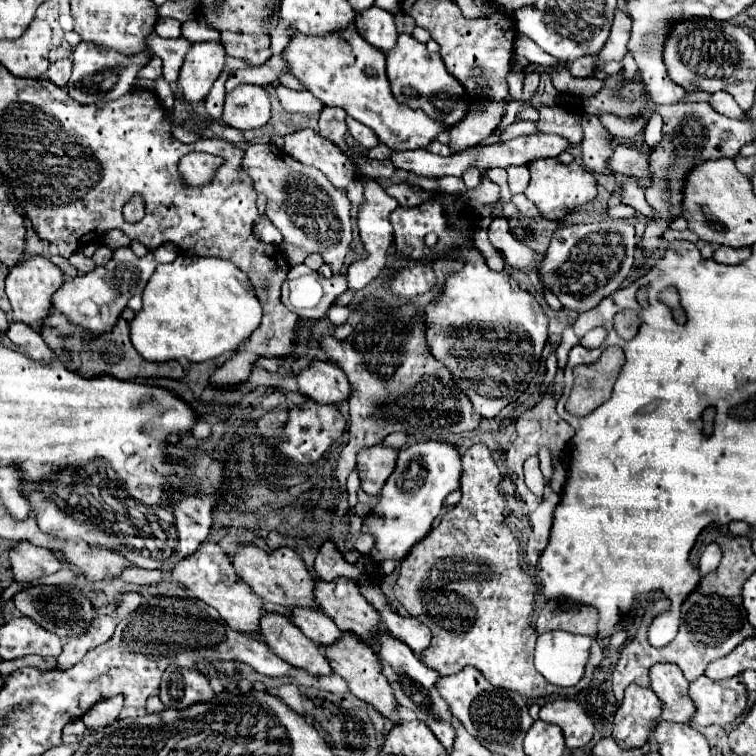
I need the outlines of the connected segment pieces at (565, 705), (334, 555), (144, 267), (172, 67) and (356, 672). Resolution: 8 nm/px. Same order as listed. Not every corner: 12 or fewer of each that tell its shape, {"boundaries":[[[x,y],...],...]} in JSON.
{"boundaries":[[[573,699],[547,701],[539,717],[559,725],[565,745],[585,747],[593,721]],[[333,541],[321,545],[315,573],[359,581],[361,571],[343,559]],[[171,243],[135,257],[117,249],[107,265],[59,287],[53,309],[93,337],[113,331],[131,295]],[[149,37],[147,47],[163,59],[165,79],[176,82],[191,41]],[[343,631],[319,645],[349,691],[395,717],[397,703],[373,647]]]}

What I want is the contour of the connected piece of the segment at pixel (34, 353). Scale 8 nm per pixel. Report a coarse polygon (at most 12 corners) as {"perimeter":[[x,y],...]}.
{"perimeter":[[11,323],[6,335],[25,355],[49,361],[51,349],[29,325]]}

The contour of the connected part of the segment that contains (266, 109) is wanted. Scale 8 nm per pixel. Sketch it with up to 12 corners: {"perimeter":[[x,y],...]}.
{"perimeter":[[259,85],[225,97],[223,123],[241,131],[263,127],[271,97]]}

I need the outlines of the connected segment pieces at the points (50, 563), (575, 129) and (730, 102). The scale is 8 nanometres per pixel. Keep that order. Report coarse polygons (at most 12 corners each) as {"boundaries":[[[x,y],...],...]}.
{"boundaries":[[[17,543],[11,553],[15,581],[57,573],[63,561],[49,549]],[[559,105],[543,107],[541,111],[539,131],[561,135],[569,145],[581,143],[583,129],[573,113]],[[727,91],[711,95],[715,111],[736,120],[747,119],[747,113],[737,105]]]}

